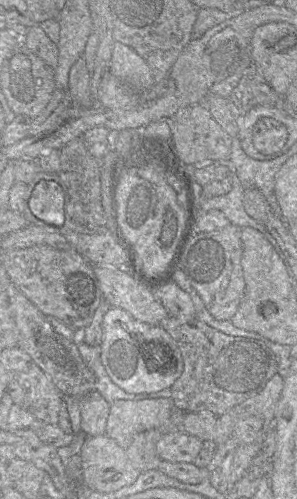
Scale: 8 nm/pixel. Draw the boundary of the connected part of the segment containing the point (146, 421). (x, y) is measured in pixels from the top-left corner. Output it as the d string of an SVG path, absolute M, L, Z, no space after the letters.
M170 398L144 400L117 400L111 403L105 434L120 447L127 449L135 437L150 429L163 429L173 425L174 402Z

